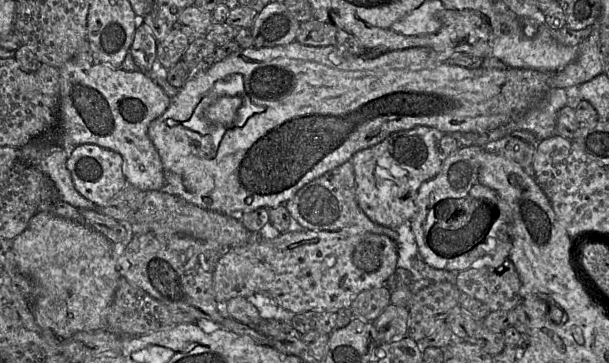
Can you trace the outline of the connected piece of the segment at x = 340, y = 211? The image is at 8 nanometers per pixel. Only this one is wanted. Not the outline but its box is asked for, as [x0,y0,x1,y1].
[285,161,398,243]

